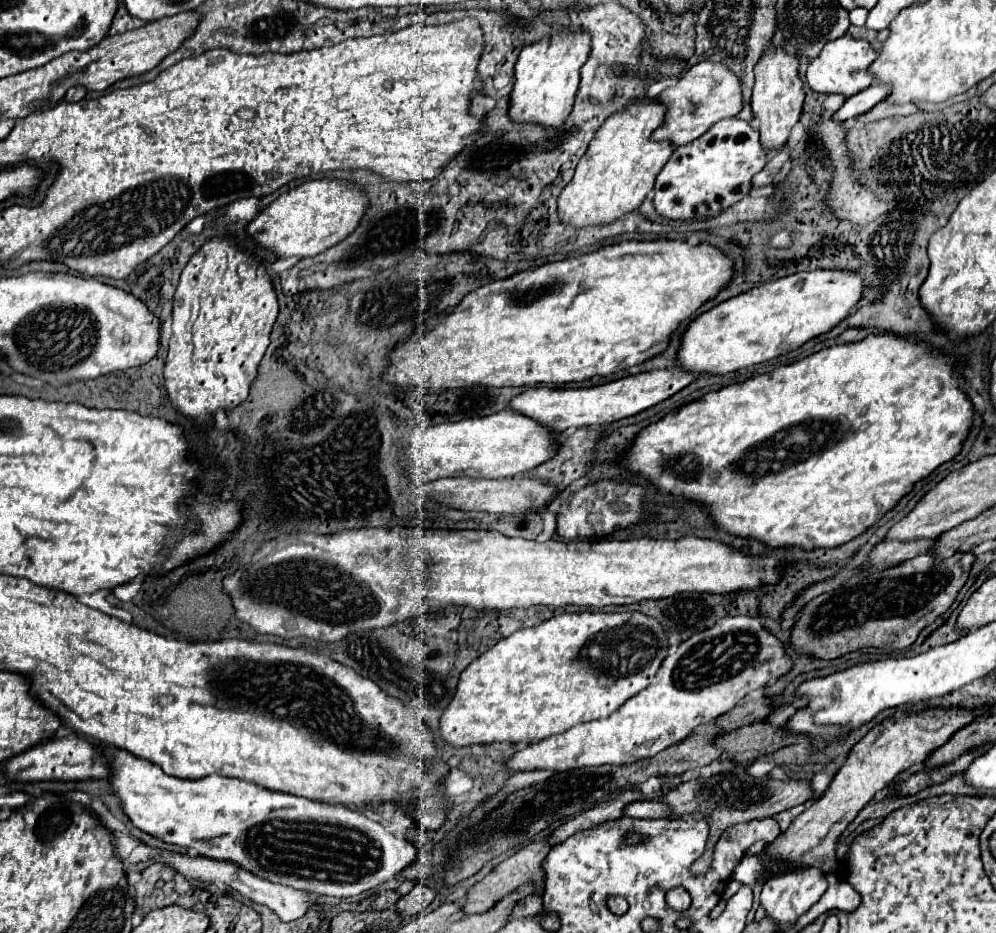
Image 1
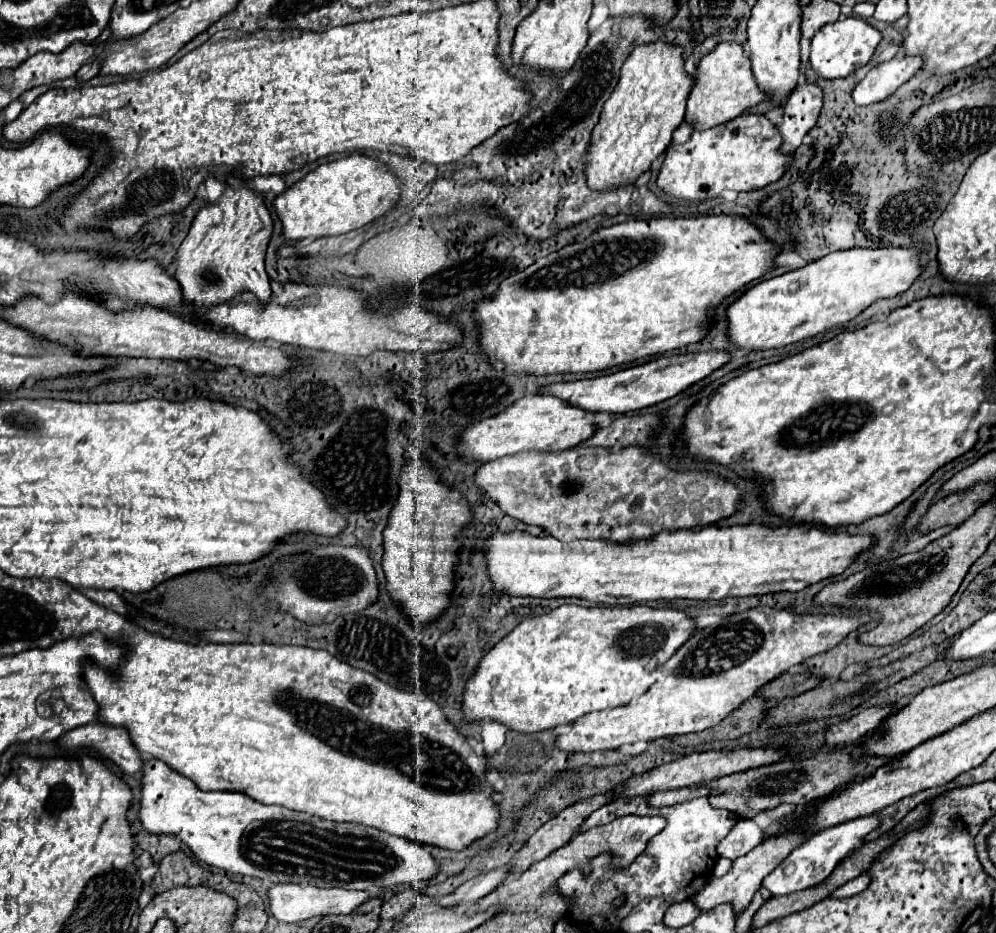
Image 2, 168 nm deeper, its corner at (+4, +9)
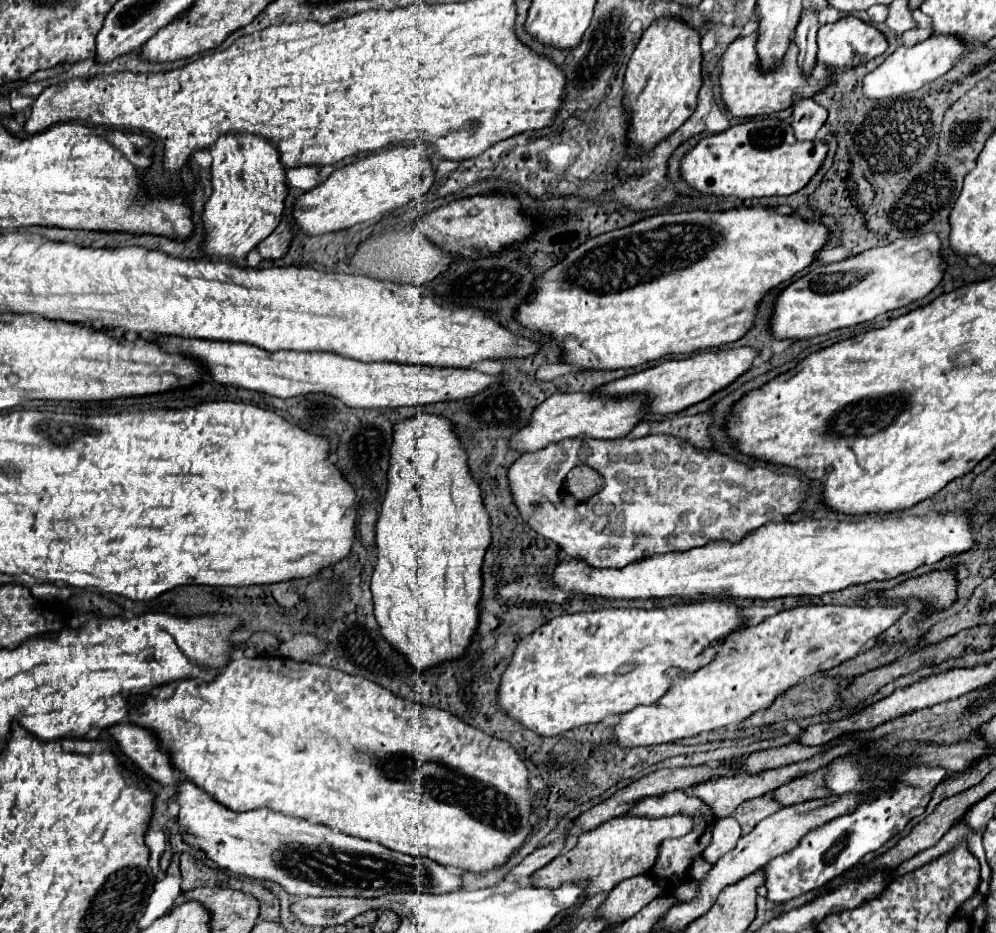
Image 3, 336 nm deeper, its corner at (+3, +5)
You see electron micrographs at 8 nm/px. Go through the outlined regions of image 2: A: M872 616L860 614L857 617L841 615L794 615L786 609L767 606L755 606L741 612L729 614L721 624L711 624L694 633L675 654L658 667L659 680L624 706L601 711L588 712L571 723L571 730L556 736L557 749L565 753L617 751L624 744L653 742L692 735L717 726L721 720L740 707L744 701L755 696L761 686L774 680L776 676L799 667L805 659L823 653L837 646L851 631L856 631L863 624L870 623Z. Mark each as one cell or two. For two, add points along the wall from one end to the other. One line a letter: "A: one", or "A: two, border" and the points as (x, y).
A: one

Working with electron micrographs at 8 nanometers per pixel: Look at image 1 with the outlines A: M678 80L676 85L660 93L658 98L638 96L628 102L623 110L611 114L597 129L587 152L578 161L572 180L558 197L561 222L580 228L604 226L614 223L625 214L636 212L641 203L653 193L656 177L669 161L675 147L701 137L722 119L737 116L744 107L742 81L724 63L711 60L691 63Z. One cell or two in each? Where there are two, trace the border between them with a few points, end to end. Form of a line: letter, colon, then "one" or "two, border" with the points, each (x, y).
A: two, border (657, 99), (665, 106), (664, 120), (651, 136), (656, 140), (668, 139), (675, 146)

